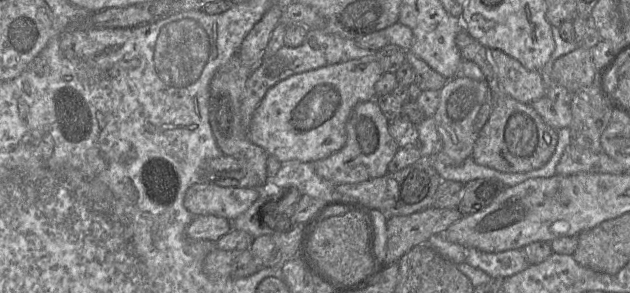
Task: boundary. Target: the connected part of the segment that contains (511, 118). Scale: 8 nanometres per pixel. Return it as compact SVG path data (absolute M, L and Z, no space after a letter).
M464 27L458 32L455 42L462 59L479 66L493 96L493 110L473 148L474 161L505 173L524 173L543 167L556 149L557 129L547 124L531 104L514 99L504 90L496 66L490 60L489 48L474 39Z

